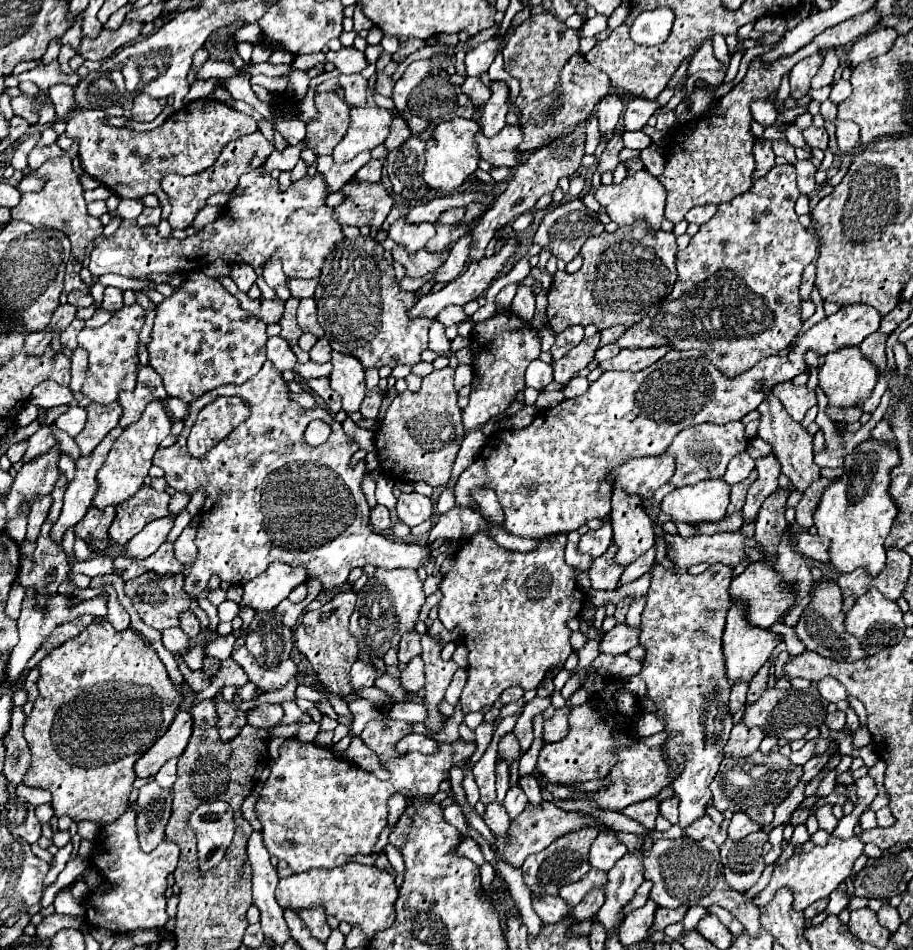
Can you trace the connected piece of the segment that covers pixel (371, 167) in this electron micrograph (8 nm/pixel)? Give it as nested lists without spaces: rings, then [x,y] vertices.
[[[369,160],[357,174],[355,174],[355,182],[371,182],[371,184],[377,184],[381,180],[381,168],[383,168],[383,162],[381,160]]]

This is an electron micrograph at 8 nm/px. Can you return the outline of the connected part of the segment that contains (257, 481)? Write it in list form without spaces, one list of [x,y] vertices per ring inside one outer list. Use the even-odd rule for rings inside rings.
[[[265,362],[263,368],[255,374],[255,378],[249,378],[243,386],[219,386],[219,390],[209,390],[209,394],[203,394],[203,398],[189,404],[189,414],[183,420],[184,428],[179,434],[179,440],[169,448],[159,448],[153,456],[153,464],[165,470],[167,484],[175,488],[177,492],[195,494],[199,488],[203,488],[207,494],[205,504],[201,508],[201,522],[195,536],[195,544],[199,550],[197,560],[191,566],[181,566],[174,558],[173,543],[165,542],[159,546],[157,552],[153,552],[145,560],[129,560],[125,556],[117,556],[113,560],[115,564],[113,574],[121,576],[123,582],[127,582],[147,570],[155,570],[157,574],[183,572],[185,592],[197,598],[207,588],[207,582],[211,576],[219,576],[219,580],[227,580],[235,586],[245,586],[255,576],[263,574],[267,566],[273,562],[303,566],[307,568],[307,580],[319,580],[323,584],[323,590],[329,590],[329,588],[343,586],[353,568],[363,568],[371,564],[375,568],[385,568],[385,570],[393,570],[393,568],[419,570],[421,566],[427,566],[431,560],[435,560],[429,546],[393,542],[369,528],[369,504],[361,490],[361,482],[371,472],[367,470],[365,460],[359,460],[355,468],[349,466],[349,458],[353,452],[359,450],[359,446],[345,436],[341,424],[327,410],[319,406],[311,410],[303,410],[289,396],[291,392],[281,372],[277,372],[271,366],[271,362]],[[233,394],[241,396],[245,402],[251,404],[251,416],[205,456],[193,458],[191,454],[187,454],[185,442],[199,410],[207,402],[215,400],[217,396],[233,396]],[[315,418],[325,420],[331,426],[331,436],[321,446],[309,446],[303,440],[303,432],[307,424]]]

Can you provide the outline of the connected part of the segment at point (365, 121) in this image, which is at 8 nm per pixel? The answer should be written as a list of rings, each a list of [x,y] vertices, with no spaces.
[[[371,92],[367,94],[367,106],[363,108],[351,108],[351,124],[347,130],[347,136],[339,142],[339,146],[333,150],[335,164],[343,164],[353,160],[359,152],[373,150],[375,146],[383,144],[389,134],[389,124],[393,116],[389,110],[379,108]]]

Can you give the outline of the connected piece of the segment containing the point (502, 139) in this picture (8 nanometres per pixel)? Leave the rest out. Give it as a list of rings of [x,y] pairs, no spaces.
[[[505,126],[495,138],[485,138],[481,130],[477,133],[479,156],[491,166],[517,166],[521,152],[519,144],[523,142],[523,130],[519,126]]]

